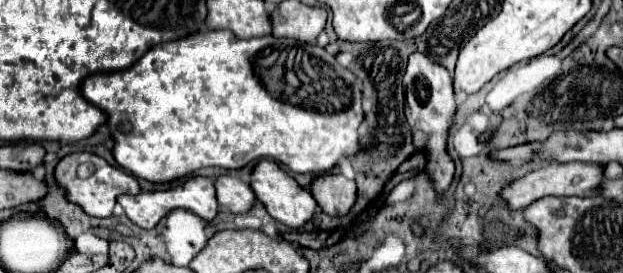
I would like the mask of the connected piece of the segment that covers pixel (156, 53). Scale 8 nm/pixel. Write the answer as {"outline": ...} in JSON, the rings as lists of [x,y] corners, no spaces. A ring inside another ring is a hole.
{"outline":[[[200,31],[194,35],[188,35],[184,39],[176,41],[166,41],[158,43],[152,47],[144,57],[140,57],[132,67],[122,69],[122,71],[108,71],[108,73],[94,73],[82,81],[80,87],[82,97],[92,103],[94,107],[102,109],[106,113],[106,125],[110,129],[110,135],[114,139],[114,149],[112,155],[116,163],[132,173],[134,177],[152,181],[152,183],[168,183],[184,175],[192,175],[194,171],[202,167],[222,167],[222,169],[240,169],[246,163],[254,159],[274,159],[278,163],[288,165],[296,173],[328,173],[342,155],[352,155],[358,149],[358,127],[364,119],[362,113],[362,91],[360,85],[356,83],[356,77],[338,65],[334,55],[326,53],[326,49],[312,45],[312,43],[302,43],[296,39],[286,39],[286,37],[258,37],[258,39],[236,39],[234,33],[228,31]]]}

